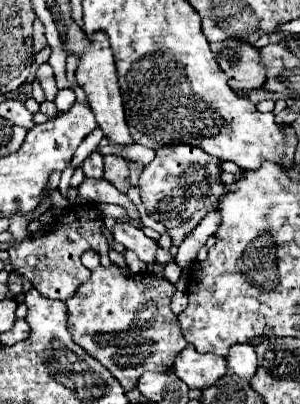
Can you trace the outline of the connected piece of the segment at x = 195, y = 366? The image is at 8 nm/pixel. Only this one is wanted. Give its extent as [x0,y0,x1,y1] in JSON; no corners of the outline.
[173,344,227,388]

